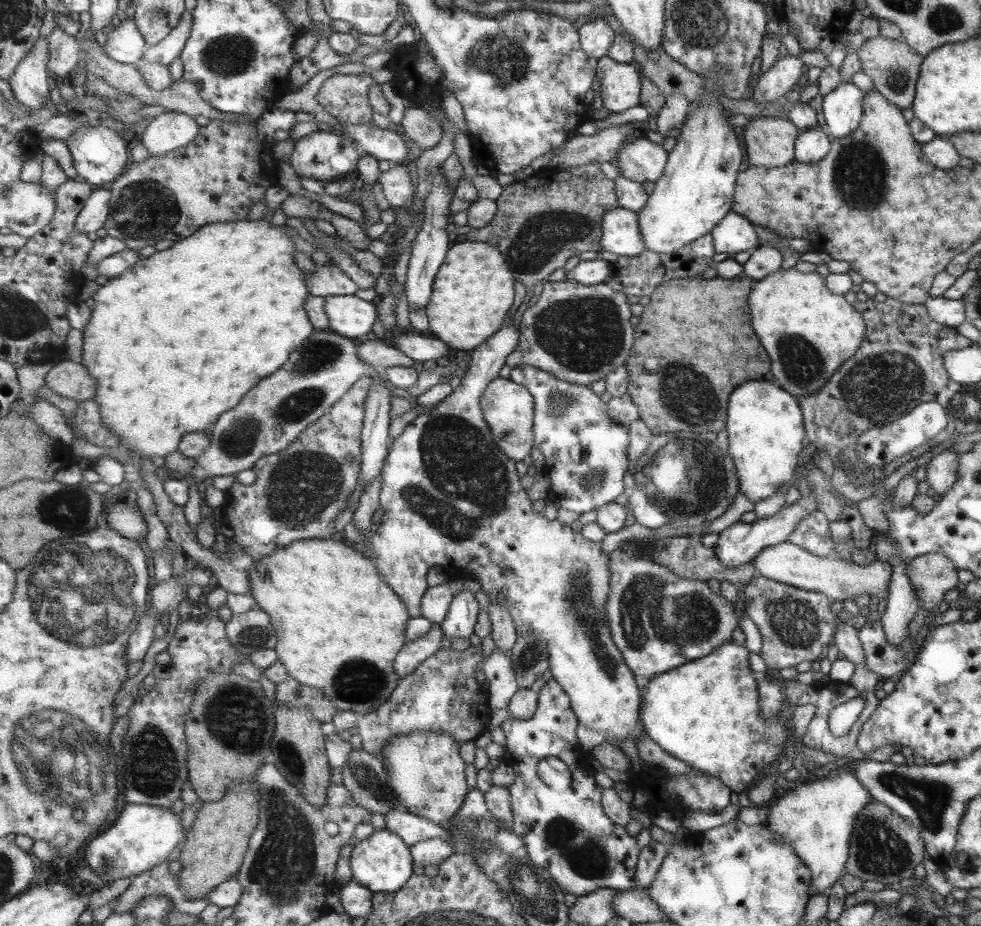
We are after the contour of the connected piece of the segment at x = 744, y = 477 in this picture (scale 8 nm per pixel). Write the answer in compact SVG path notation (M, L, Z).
M750 380L736 387L727 408L728 453L733 459L738 492L755 503L776 494L793 476L803 440L803 414L796 398L767 382Z

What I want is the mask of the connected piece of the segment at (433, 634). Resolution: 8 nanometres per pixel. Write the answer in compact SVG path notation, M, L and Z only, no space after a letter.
M433 623L431 630L423 638L407 641L406 646L399 651L397 659L394 660L395 673L399 674L401 680L413 675L424 660L443 648L441 646L443 636L445 637L446 634L442 623Z

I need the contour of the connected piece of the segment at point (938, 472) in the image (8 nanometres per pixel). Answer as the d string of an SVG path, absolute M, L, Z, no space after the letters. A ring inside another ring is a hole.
M942 451L940 454L933 456L929 462L927 462L926 481L927 484L933 488L935 497L943 496L946 491L949 491L953 486L955 479L957 478L956 470L959 464L959 456L953 454L953 452Z

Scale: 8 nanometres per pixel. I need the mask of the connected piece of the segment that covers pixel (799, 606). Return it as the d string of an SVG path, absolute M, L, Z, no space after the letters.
M752 577L742 592L744 611L762 638L758 655L763 659L767 673L776 674L781 669L795 667L803 660L816 663L821 650L831 644L836 615L829 611L831 601L826 595L796 589L767 577Z

